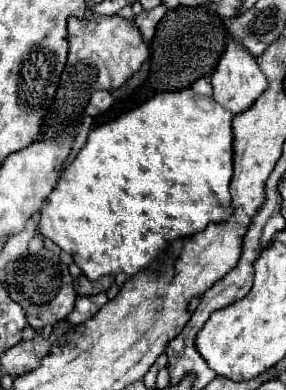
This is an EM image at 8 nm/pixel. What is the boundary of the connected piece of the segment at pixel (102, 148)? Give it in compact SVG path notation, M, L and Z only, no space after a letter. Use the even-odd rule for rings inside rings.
M182 89L180 93L156 93L152 99L144 101L142 105L134 107L132 111L128 111L108 123L102 123L94 131L90 131L86 145L80 149L76 159L64 169L64 173L58 179L58 185L48 195L48 205L42 205L36 237L40 241L50 239L62 251L70 253L74 257L74 263L92 281L98 277L104 277L104 275L118 275L118 273L126 273L128 277L132 277L132 275L144 271L150 263L156 261L156 257L160 253L166 251L166 247L162 247L162 241L170 243L174 239L190 237L194 233L204 231L208 223L226 221L232 215L230 213L232 211L230 209L230 191L228 191L230 179L232 179L232 113L222 109L220 105L216 105L216 101L212 97L202 97L202 95L194 93L192 89Z

